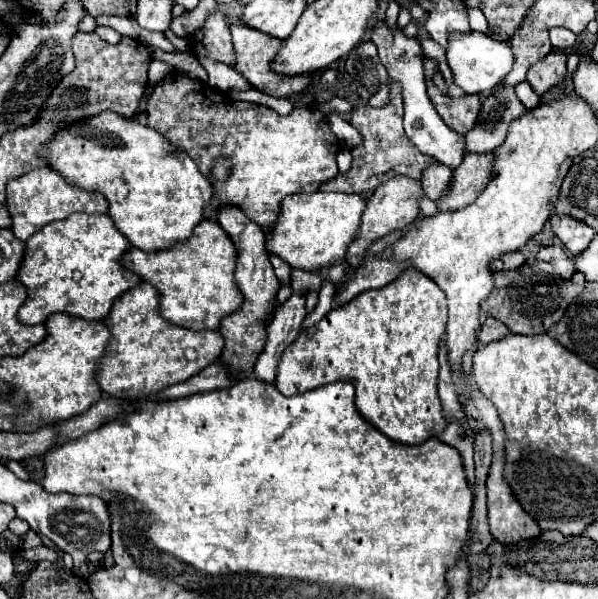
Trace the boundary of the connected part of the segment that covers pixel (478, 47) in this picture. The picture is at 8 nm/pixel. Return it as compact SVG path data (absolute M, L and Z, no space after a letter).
M472 31L468 35L450 37L450 45L446 49L446 61L454 73L456 85L460 85L464 93L482 93L490 91L506 77L506 73L510 73L510 69L514 67L514 53L508 43L496 41L486 33Z

